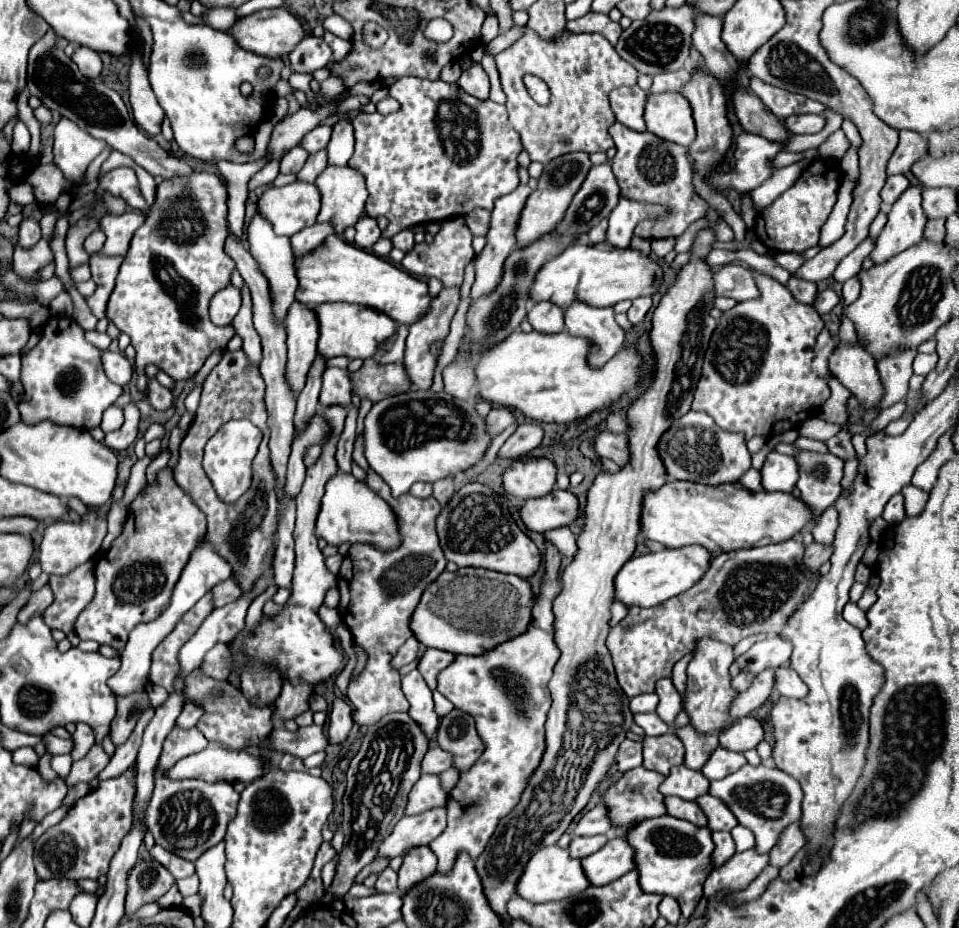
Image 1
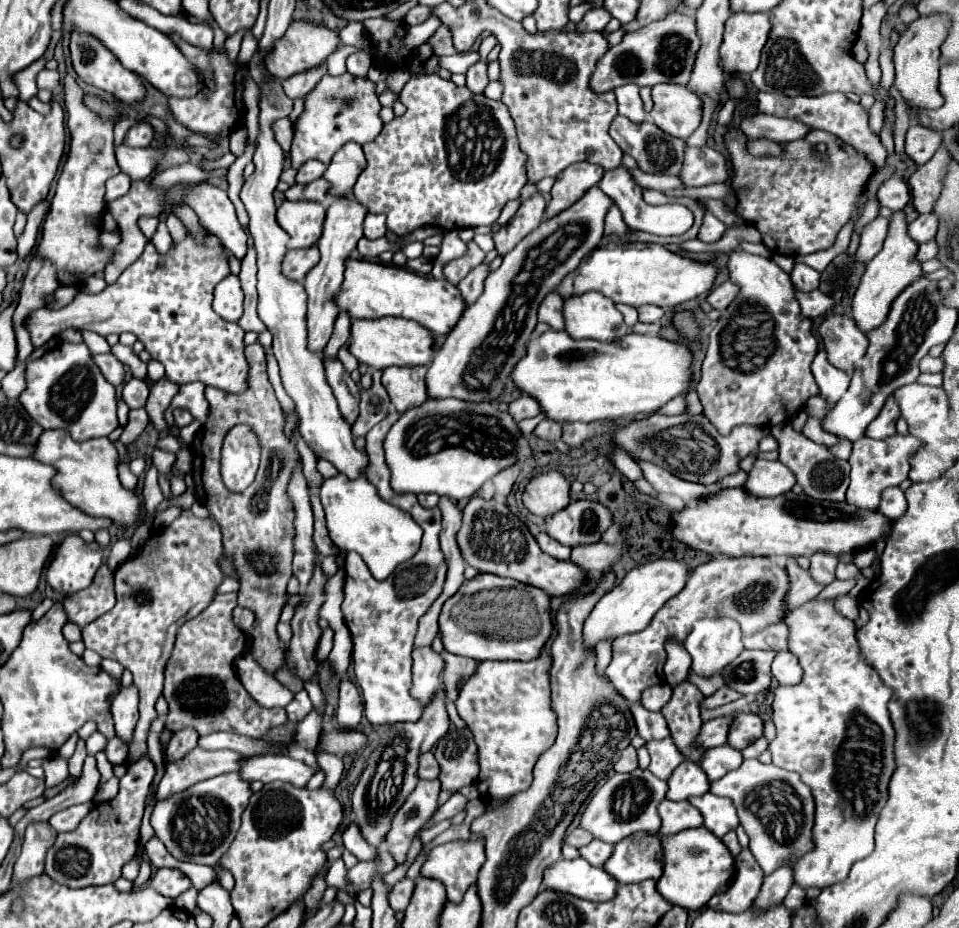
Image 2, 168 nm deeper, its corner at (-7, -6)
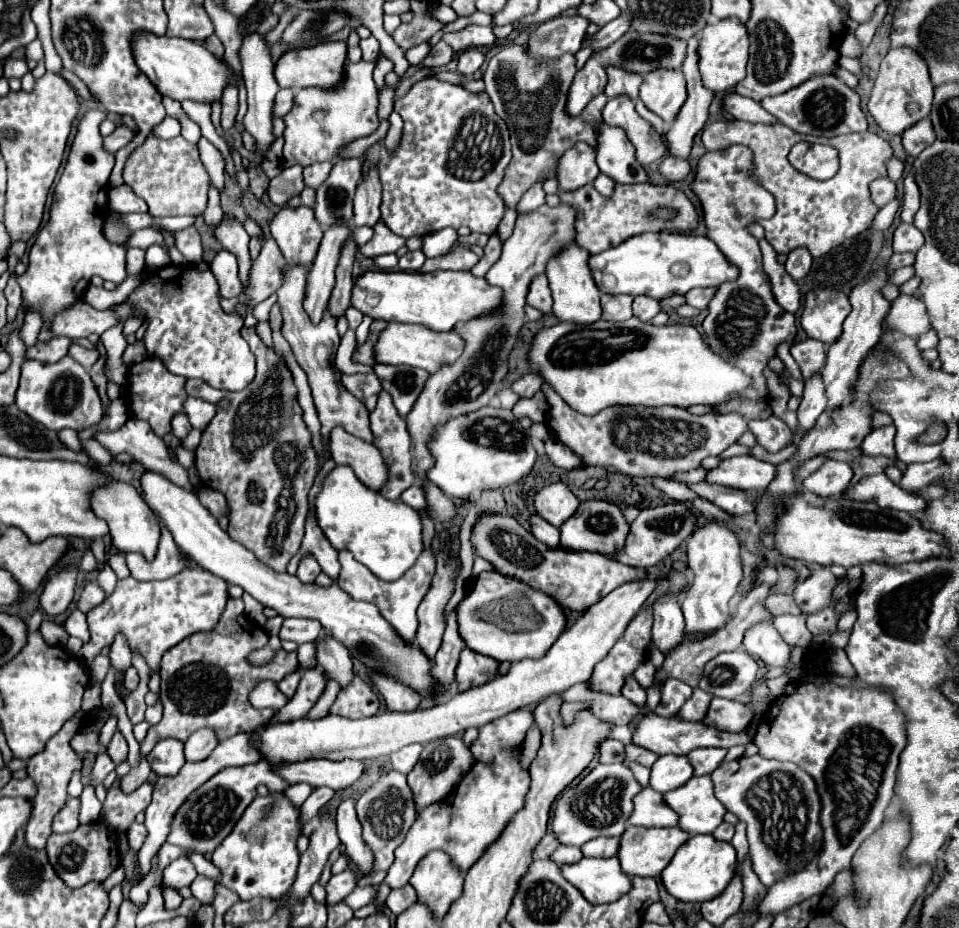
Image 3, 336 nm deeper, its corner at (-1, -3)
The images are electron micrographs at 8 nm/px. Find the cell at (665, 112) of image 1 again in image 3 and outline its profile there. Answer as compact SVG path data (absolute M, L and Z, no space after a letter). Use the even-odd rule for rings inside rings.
M664 68L646 74L640 86L640 98L648 110L658 114L666 124L672 124L686 102L684 74Z

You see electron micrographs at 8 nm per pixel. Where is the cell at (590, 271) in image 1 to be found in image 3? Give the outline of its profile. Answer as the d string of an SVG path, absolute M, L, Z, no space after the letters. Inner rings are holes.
M670 232L632 236L620 246L590 256L588 266L602 294L648 294L656 300L670 298L674 294L686 294L692 288L720 286L722 282L734 280L738 276L738 270L722 256L718 246L710 238Z

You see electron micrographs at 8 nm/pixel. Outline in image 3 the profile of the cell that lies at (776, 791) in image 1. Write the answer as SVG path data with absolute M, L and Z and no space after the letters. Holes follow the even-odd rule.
M760 754L724 762L710 774L716 798L748 828L750 864L762 884L770 888L784 874L802 870L822 848L818 824L820 796L814 778L792 762L766 760Z

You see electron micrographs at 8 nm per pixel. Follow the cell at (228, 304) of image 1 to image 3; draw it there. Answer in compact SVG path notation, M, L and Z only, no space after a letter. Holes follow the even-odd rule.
M220 250L214 256L210 270L218 280L220 298L236 298L242 292L242 284L238 280L238 264L236 264L234 254L230 254L228 250Z

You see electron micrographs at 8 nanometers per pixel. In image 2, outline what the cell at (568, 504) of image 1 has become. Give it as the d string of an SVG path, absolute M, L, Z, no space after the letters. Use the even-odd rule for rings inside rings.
M572 501L564 511L548 519L548 535L562 545L578 547L598 543L612 525L612 513L598 501Z

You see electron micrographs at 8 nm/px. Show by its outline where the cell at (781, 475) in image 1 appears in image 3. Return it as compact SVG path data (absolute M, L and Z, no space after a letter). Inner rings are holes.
M734 456L722 460L718 468L710 470L706 482L722 484L738 490L766 490L770 480L774 480L776 466L754 456Z

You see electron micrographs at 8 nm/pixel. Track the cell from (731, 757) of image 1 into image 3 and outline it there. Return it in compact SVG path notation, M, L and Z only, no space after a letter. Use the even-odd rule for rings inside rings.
M698 748L688 754L690 764L694 766L694 776L706 776L712 774L714 768L720 766L728 750L724 748Z

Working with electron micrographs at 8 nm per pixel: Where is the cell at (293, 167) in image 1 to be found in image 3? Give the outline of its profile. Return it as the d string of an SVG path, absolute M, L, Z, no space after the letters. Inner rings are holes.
M322 162L322 164L306 166L304 168L304 184L312 186L312 188L318 188L326 180L330 168L332 168L332 162Z

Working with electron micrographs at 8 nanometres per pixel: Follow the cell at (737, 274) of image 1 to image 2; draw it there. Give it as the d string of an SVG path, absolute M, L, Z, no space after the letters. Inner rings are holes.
M724 281L722 285L718 285L718 287L716 287L714 291L710 291L710 293L708 293L706 301L708 301L714 309L722 311L722 309L726 309L728 303L732 303L732 299L736 297L736 285L730 283L730 281Z

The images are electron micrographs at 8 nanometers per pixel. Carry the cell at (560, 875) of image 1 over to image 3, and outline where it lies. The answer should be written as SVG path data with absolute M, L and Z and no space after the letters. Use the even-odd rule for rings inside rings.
M582 858L576 864L560 866L560 872L570 884L574 884L582 892L582 896L590 904L614 902L614 900L618 900L618 896L622 896L630 890L630 878L620 870L618 858Z

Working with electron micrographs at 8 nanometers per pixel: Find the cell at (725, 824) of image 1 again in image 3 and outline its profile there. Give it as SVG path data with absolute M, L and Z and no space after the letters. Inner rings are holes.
M694 776L684 786L664 794L666 804L680 814L680 828L694 834L712 834L720 826L726 808L714 796L710 776Z

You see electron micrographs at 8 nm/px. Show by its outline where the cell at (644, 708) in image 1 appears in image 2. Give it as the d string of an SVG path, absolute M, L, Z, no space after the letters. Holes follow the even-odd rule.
M660 683L660 685L654 685L654 687L648 687L644 693L642 693L642 701L644 707L648 707L650 711L660 711L668 699L672 695L672 687L668 683Z

